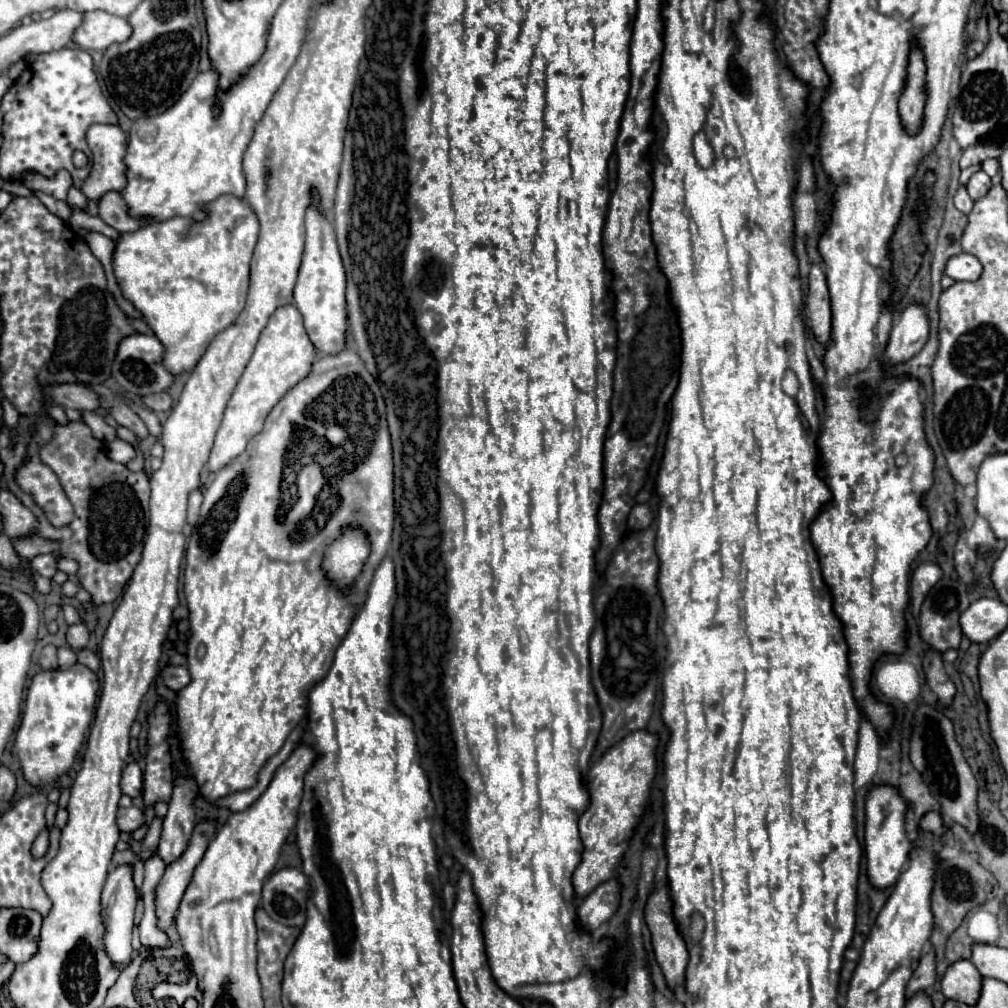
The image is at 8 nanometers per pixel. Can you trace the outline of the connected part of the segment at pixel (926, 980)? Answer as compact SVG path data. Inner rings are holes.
M930 948L930 950L920 958L920 964L918 964L918 968L914 970L914 976L912 976L910 984L908 984L906 996L910 998L910 996L916 994L918 990L926 990L926 988L930 988L934 982L936 982L936 952L934 952L934 948Z

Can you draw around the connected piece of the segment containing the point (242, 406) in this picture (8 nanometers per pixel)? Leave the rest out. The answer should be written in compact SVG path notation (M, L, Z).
M294 304L280 306L270 316L266 328L262 330L254 354L226 406L224 420L216 434L214 448L210 452L208 472L220 470L220 466L226 466L232 458L236 458L236 454L244 450L248 440L262 430L264 420L270 414L272 406L276 406L276 402L280 402L280 398L290 388L294 388L300 380L304 380L312 372L312 362L316 362L318 358L320 356L304 330L300 310Z

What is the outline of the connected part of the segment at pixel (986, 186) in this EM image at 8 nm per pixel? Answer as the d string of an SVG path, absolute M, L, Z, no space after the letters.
M978 170L976 174L972 174L970 182L968 182L968 194L972 200L980 200L988 194L992 182L990 182L990 176L984 172L984 170Z

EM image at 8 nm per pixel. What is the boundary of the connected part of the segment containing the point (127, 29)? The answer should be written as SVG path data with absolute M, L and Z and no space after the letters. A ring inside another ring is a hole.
M86 12L82 26L74 34L74 42L84 50L104 52L114 42L126 42L132 34L132 26L126 18L108 12Z

